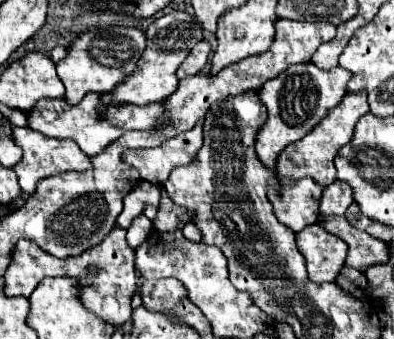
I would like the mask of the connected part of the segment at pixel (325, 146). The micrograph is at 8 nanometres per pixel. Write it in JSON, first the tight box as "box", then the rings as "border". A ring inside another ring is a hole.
{"box":[275,91,369,187],"border":[[[359,91],[357,93],[347,93],[343,97],[341,105],[337,109],[333,109],[329,113],[329,117],[325,117],[325,121],[321,121],[303,139],[287,145],[279,153],[279,157],[275,161],[275,169],[277,169],[277,175],[279,175],[281,183],[283,185],[293,185],[301,177],[311,177],[317,185],[329,187],[335,181],[335,165],[333,165],[333,159],[335,159],[339,147],[343,147],[353,137],[355,123],[365,113],[369,113],[369,105],[365,101],[365,93],[359,93]]]}

